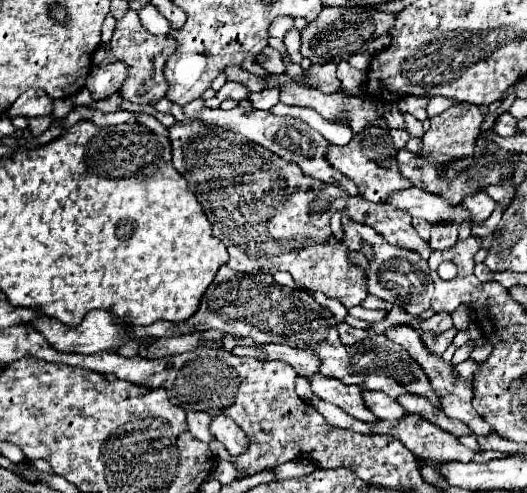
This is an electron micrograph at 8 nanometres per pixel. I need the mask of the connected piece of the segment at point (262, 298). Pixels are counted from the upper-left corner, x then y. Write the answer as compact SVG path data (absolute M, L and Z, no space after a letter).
M222 265L210 283L210 289L202 295L198 311L182 323L170 323L170 321L156 321L148 327L134 327L132 339L144 339L144 337L172 337L172 335L184 335L190 331L208 331L218 329L224 333L230 333L234 337L250 337L256 343L284 343L298 349L312 349L312 353L320 359L320 373L328 377L336 377L342 383L350 385L362 385L362 381L374 373L386 373L386 377L398 381L408 393L424 395L438 407L438 395L430 389L430 381L426 381L426 375L422 373L420 365L408 357L408 353L400 347L388 341L382 335L370 335L364 341L356 345L344 345L340 343L334 315L330 309L324 309L312 295L306 291L296 291L284 285L278 285L272 275L262 273L238 273Z

